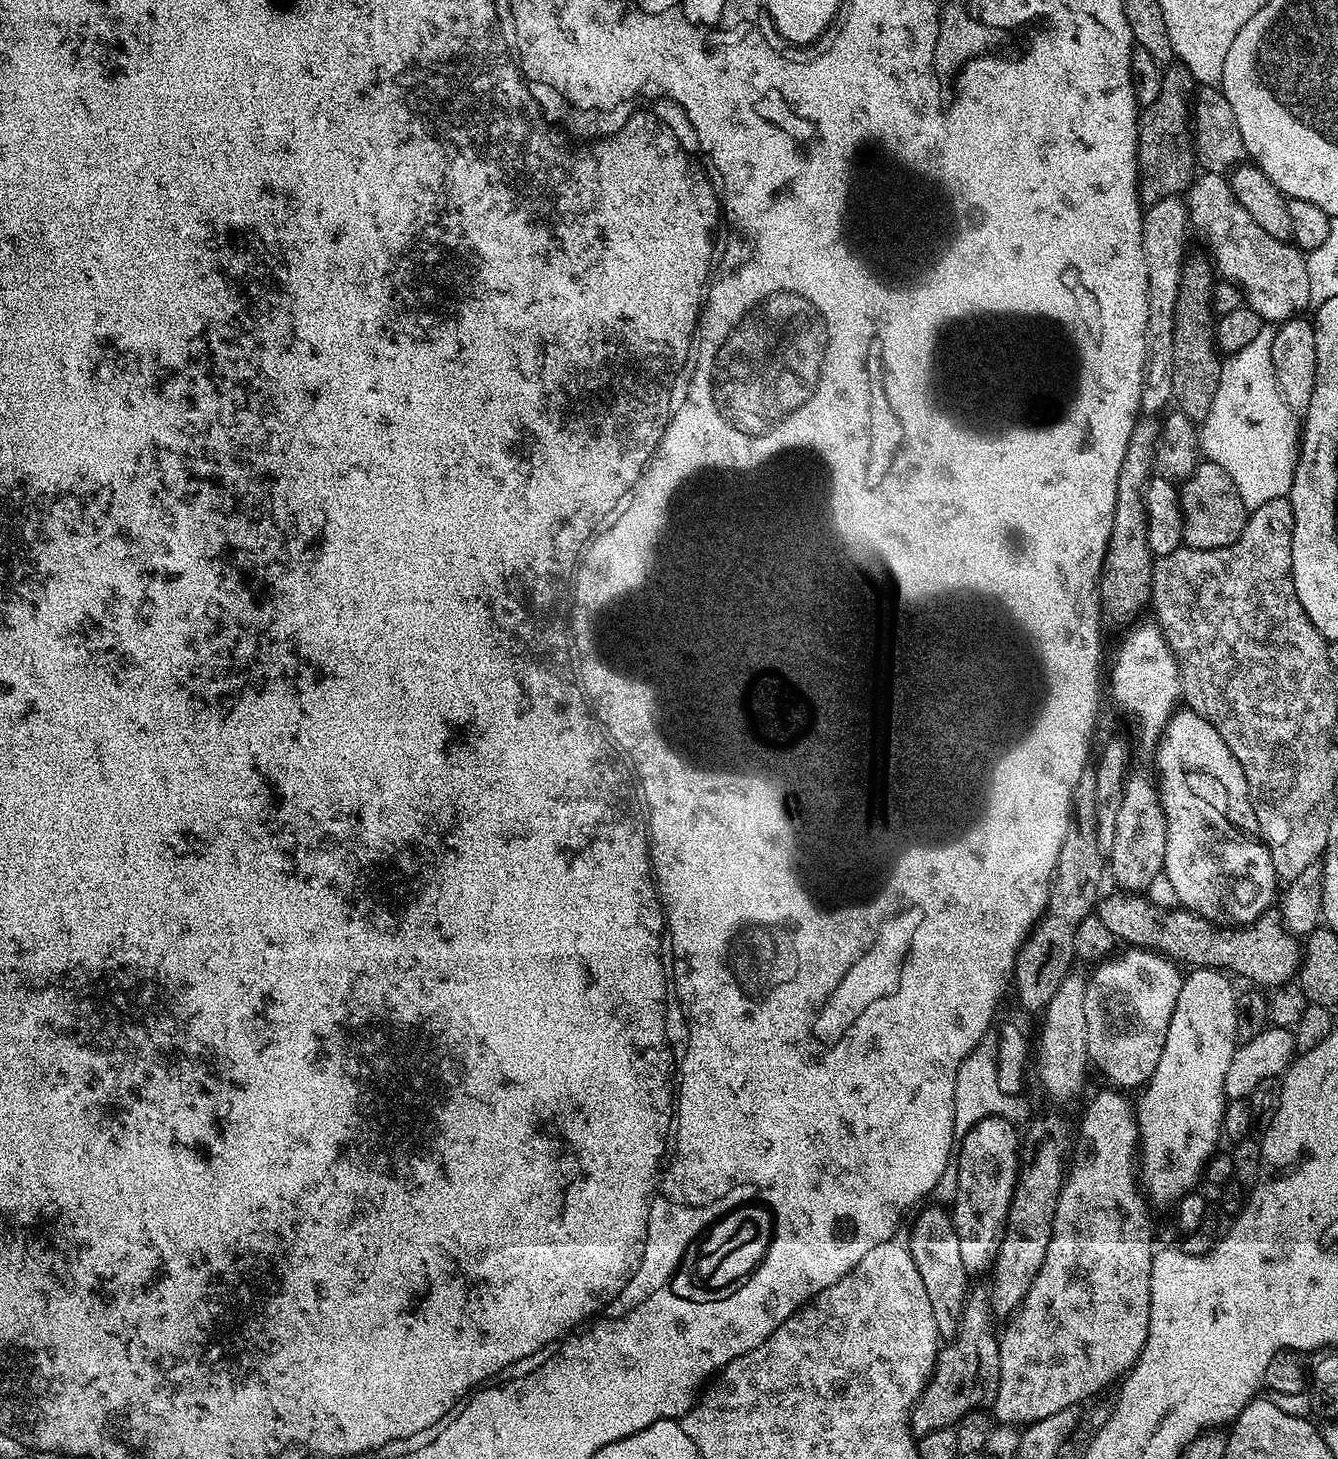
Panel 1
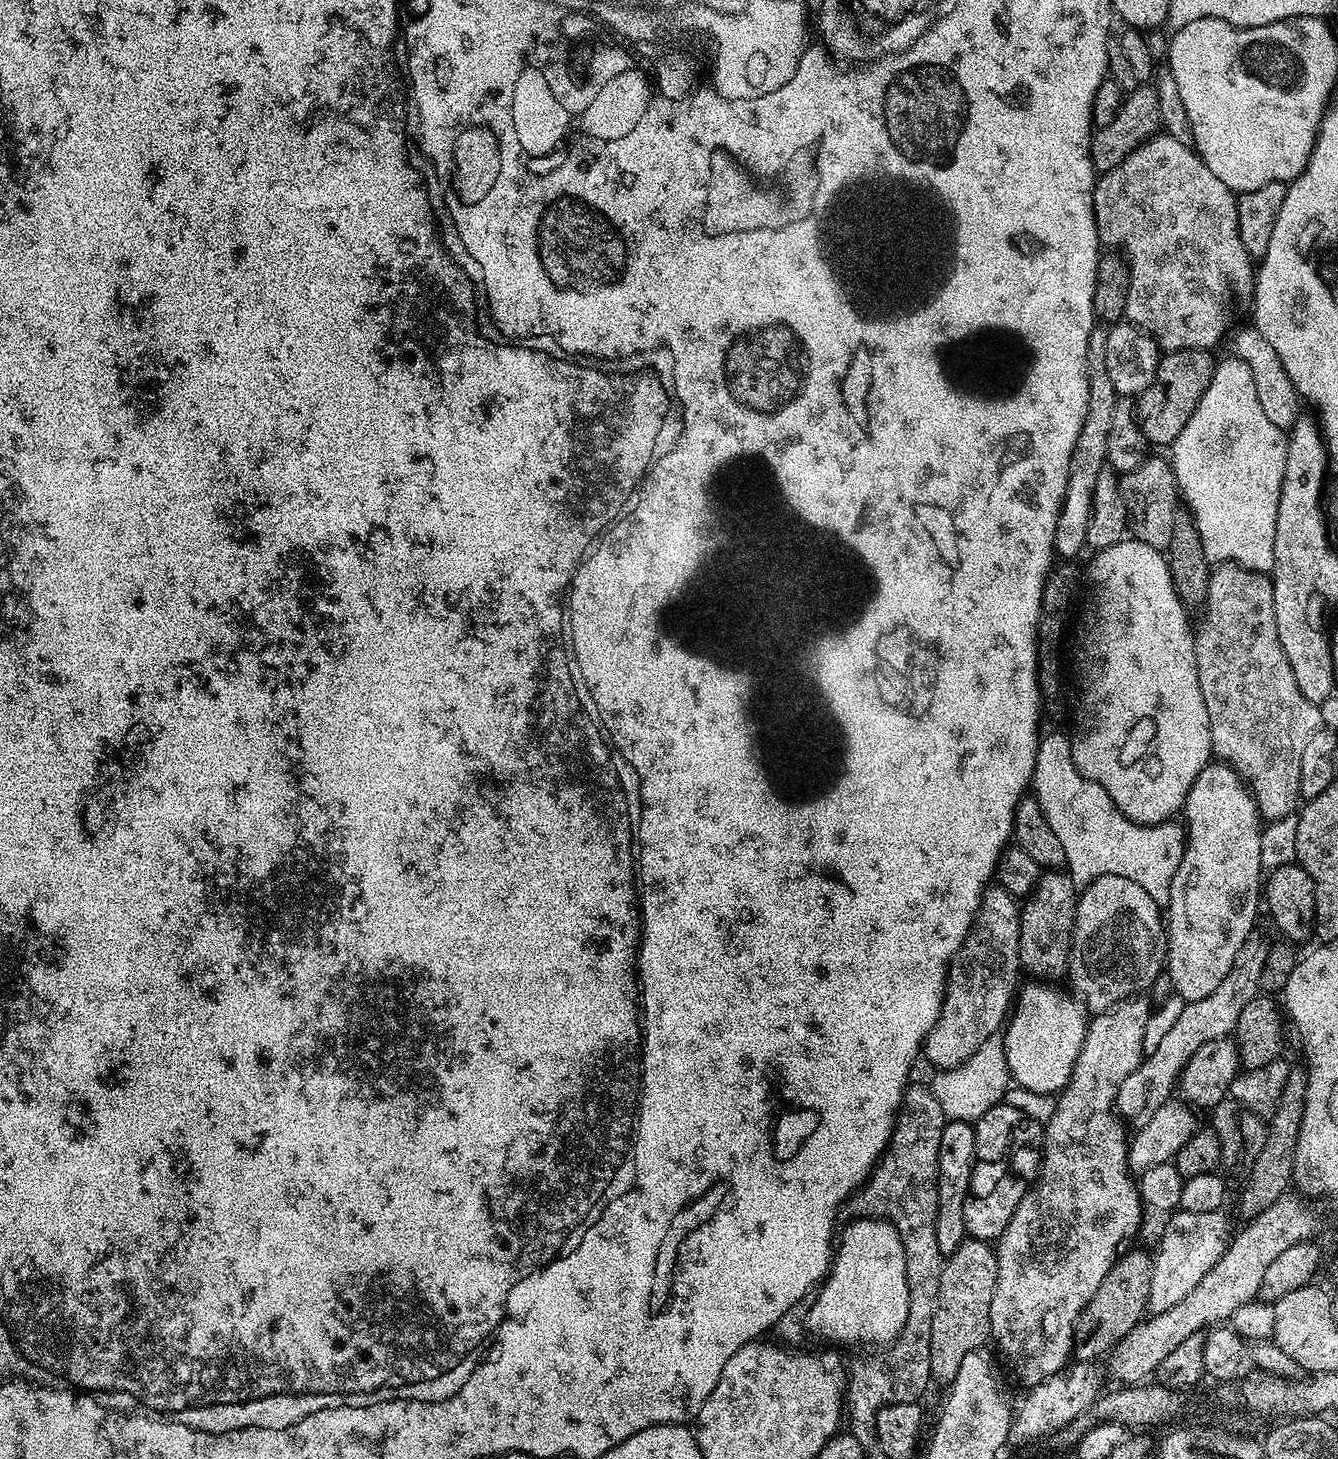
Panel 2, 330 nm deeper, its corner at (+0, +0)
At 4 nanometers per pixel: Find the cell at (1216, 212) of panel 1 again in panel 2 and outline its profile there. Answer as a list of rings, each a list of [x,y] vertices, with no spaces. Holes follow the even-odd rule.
[[[1157,134],[1151,140],[1139,144],[1124,161],[1114,170],[1103,173],[1097,179],[1096,189],[1092,195],[1094,206],[1094,218],[1098,238],[1109,249],[1122,250],[1128,261],[1128,293],[1126,294],[1126,306],[1124,316],[1129,324],[1135,324],[1138,329],[1143,330],[1153,337],[1164,352],[1177,352],[1178,350],[1190,350],[1191,348],[1202,348],[1205,350],[1215,349],[1215,344],[1225,336],[1228,328],[1228,295],[1233,292],[1236,296],[1251,297],[1254,291],[1254,258],[1242,246],[1242,238],[1238,234],[1238,206],[1236,205],[1237,193],[1232,192],[1226,182],[1221,182],[1217,176],[1210,171],[1210,166],[1202,162],[1200,155],[1196,153],[1192,144],[1178,142],[1178,138],[1167,134]]]

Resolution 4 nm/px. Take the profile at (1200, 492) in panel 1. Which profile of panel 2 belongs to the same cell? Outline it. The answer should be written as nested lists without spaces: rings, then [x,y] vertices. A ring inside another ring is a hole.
[[[1155,454],[1149,455],[1134,470],[1123,473],[1119,477],[1122,498],[1126,502],[1130,532],[1135,539],[1146,542],[1146,546],[1154,546],[1166,550],[1170,546],[1170,533],[1174,530],[1178,511],[1178,489],[1176,475],[1171,463]]]

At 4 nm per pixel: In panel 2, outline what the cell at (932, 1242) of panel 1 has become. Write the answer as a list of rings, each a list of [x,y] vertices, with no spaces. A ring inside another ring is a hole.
[[[949,1120],[942,1130],[942,1142],[938,1146],[938,1222],[934,1231],[938,1233],[938,1250],[945,1254],[956,1251],[966,1238],[962,1206],[970,1195],[976,1168],[976,1129],[966,1121]]]

